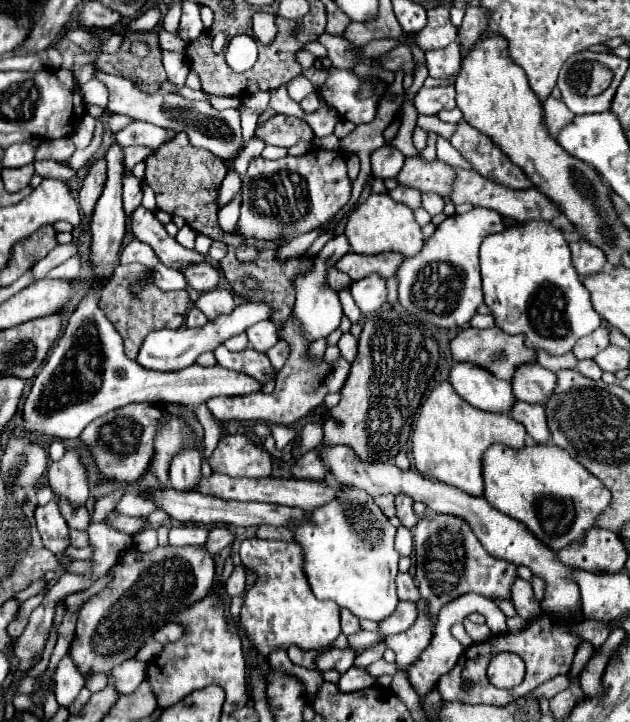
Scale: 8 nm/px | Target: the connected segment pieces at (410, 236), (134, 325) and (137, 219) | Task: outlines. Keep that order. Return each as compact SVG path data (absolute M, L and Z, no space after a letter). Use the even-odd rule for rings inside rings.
M371 193L369 199L357 211L351 213L347 227L345 227L345 235L351 243L351 251L363 253L363 255L377 255L377 253L385 253L385 251L395 251L405 257L415 257L425 245L423 231L417 225L413 211L407 205L391 199L387 193L385 195Z
M131 263L127 267L119 265L111 277L111 281L105 285L105 291L101 293L101 307L115 325L115 329L123 335L125 341L125 353L135 359L139 353L139 347L143 339L151 331L159 329L179 329L185 323L185 315L191 307L191 299L187 291L161 291L153 281L153 271L145 265ZM141 281L141 289L135 289L135 283Z
M141 205L131 215L131 231L139 241L149 243L157 253L157 257L161 259L161 263L167 267L185 269L197 263L207 263L205 255L199 255L197 251L177 243L175 237L171 237L165 231L165 225L149 209Z

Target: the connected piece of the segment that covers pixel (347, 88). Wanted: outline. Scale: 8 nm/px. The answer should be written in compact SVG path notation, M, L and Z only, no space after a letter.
M331 67L327 83L321 87L321 97L325 99L325 103L329 107L337 109L337 113L343 119L347 119L355 125L371 123L375 119L377 101L379 101L379 97L359 101L355 97L359 85L361 85L361 79L355 77L351 71Z

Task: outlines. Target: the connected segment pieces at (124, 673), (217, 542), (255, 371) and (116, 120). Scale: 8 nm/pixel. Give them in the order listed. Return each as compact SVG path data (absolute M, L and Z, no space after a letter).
M127 661L127 663L121 663L119 667L115 667L115 671L111 671L113 675L113 681L117 685L117 689L121 693L131 693L137 689L137 685L145 679L147 675L147 663L145 661Z
M211 527L207 543L201 545L201 549L207 551L209 555L217 555L221 549L225 549L227 545L231 545L233 539L235 539L235 535L227 527Z
M219 345L215 349L215 359L217 359L217 363L219 361L245 361L243 363L245 367L237 367L233 371L243 371L247 375L253 375L261 383L267 383L267 381L271 381L275 377L273 367L269 363L269 357L265 353L261 353L261 351L251 349L251 347L247 347L243 351L229 351L223 345Z
M109 115L107 125L109 125L109 129L111 129L113 133L117 133L117 131L121 131L123 127L131 125L133 121L135 121L135 119L131 119L131 117L127 117L127 115Z

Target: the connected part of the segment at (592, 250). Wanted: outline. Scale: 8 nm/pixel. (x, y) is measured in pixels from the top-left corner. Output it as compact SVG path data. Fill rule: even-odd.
M579 239L571 241L571 255L573 255L573 267L581 277L599 273L605 267L605 253L599 247L593 247L589 241Z

